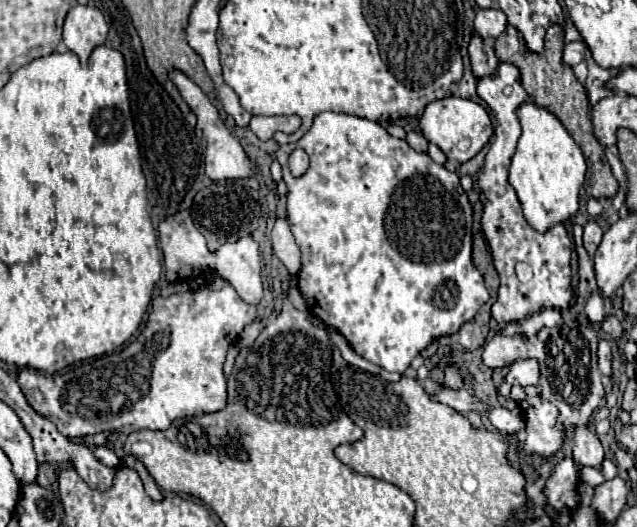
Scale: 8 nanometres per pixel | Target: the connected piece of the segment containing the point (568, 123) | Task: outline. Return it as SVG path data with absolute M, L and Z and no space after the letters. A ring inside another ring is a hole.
M506 24L506 30L496 38L494 50L496 50L496 56L498 56L500 62L512 62L520 70L522 84L524 84L526 92L532 96L532 100L538 106L552 112L562 122L562 126L572 134L574 142L580 146L580 150L582 150L582 154L588 162L588 172L586 172L586 182L584 182L584 188L586 188L588 196L594 196L594 198L614 196L614 192L618 190L618 182L610 172L610 164L604 156L604 150L602 150L600 142L592 134L590 106L588 106L586 90L578 82L578 78L574 76L572 68L568 64L564 64L564 60L562 60L564 28L560 24L552 24L546 32L546 38L544 38L544 50L540 54L536 54L536 52L530 52L524 46L524 40L522 40L520 32L514 26Z

